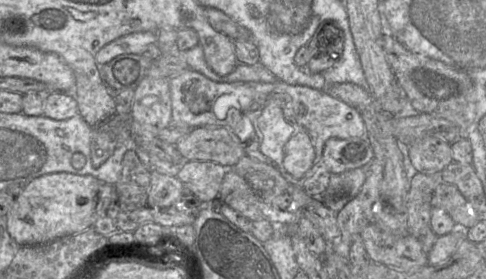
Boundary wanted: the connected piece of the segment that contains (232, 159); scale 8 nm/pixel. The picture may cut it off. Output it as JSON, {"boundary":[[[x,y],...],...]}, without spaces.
{"boundary":[[[220,126],[193,128],[175,147],[186,161],[210,161],[233,168],[245,156],[240,139]]]}

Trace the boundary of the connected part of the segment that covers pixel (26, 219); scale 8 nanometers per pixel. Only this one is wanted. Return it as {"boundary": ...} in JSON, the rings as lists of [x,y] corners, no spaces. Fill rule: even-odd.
{"boundary":[[[67,172],[39,176],[26,184],[6,214],[10,236],[20,246],[44,244],[92,227],[101,181]]]}

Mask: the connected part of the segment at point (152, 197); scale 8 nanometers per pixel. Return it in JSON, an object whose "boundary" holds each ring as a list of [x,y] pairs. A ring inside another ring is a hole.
{"boundary":[[[151,169],[148,205],[169,209],[177,200],[190,194],[182,182],[173,176]]]}

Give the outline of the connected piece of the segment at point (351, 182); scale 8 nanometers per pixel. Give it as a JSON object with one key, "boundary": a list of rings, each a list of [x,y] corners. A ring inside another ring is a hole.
{"boundary":[[[367,167],[331,175],[326,192],[317,197],[321,197],[321,201],[337,214],[357,195],[365,182],[365,176],[367,176]]]}

